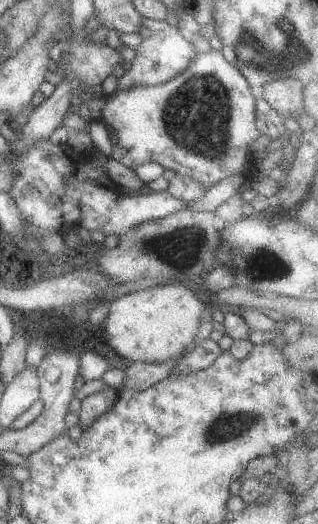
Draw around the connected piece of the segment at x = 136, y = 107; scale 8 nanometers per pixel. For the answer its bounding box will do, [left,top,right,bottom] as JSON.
[97,48,259,190]

